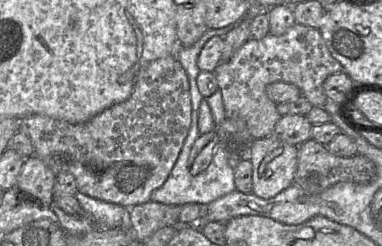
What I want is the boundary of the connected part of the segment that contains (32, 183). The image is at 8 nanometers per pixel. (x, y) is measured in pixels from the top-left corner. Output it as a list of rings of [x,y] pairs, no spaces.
[[[38,157],[26,158],[17,178],[16,188],[31,195],[30,203],[50,207],[56,174]]]

